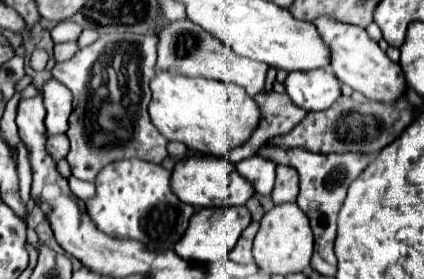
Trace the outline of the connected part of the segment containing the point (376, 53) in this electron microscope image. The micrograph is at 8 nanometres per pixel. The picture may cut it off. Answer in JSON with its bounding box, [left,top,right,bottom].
[312,16,406,102]

